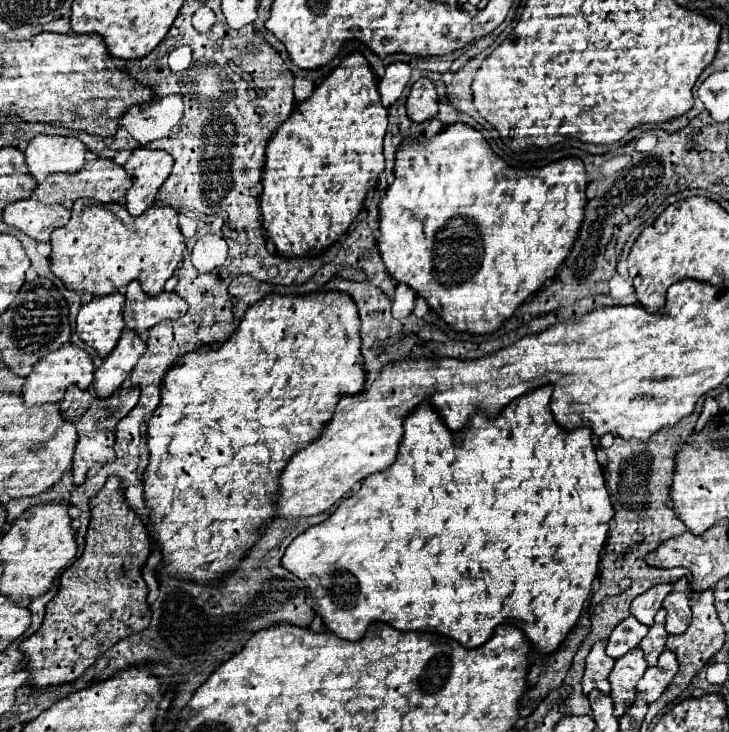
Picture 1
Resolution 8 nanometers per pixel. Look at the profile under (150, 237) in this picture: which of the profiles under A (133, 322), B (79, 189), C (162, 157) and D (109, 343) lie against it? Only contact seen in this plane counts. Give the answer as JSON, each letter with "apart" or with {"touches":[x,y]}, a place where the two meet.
{"A":{"touches":[143,290]},"B":{"touches":[109,203]},"C":{"touches":[136,215]},"D":{"touches":[106,294]}}

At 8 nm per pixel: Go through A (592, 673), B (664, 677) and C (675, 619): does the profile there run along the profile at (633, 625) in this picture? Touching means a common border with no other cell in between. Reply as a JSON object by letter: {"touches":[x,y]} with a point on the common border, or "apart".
{"A":{"touches":[607,653]},"B":"apart","C":"apart"}

